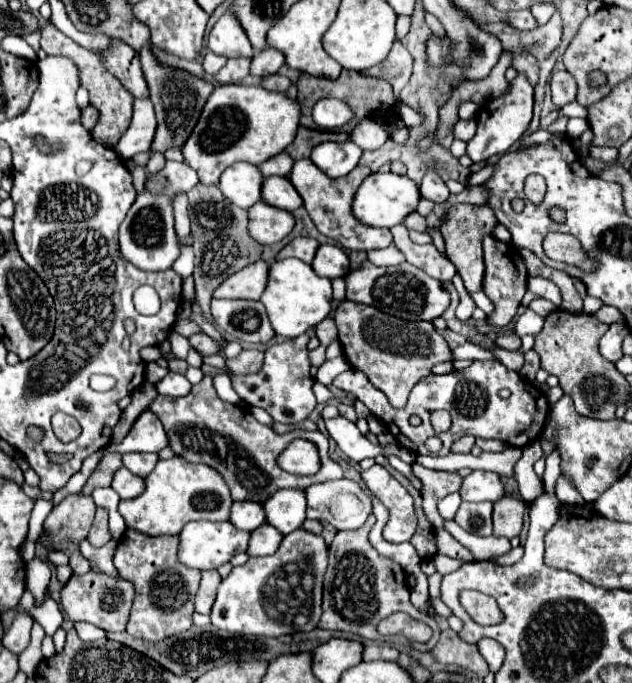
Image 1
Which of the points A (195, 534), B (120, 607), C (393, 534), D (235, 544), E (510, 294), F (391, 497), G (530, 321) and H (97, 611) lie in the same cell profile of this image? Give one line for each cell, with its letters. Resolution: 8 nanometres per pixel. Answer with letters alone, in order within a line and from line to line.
A D
B H
C F
E
G

